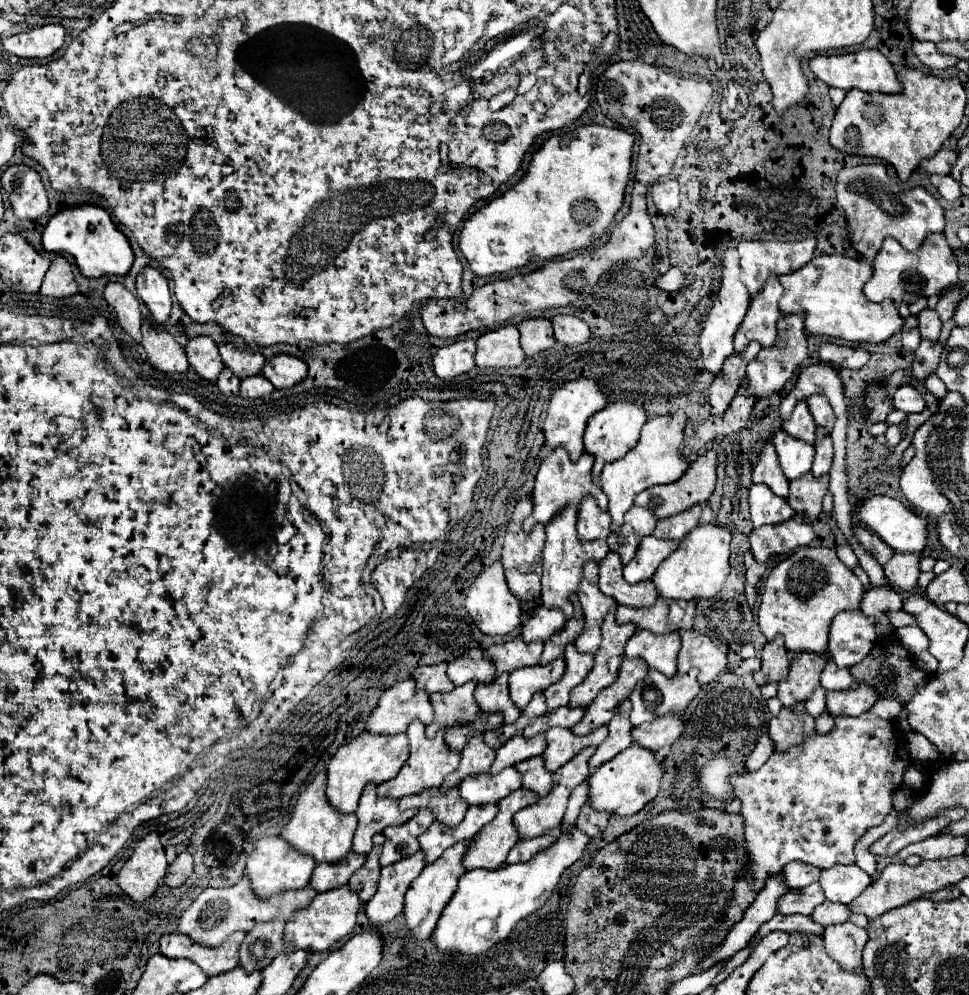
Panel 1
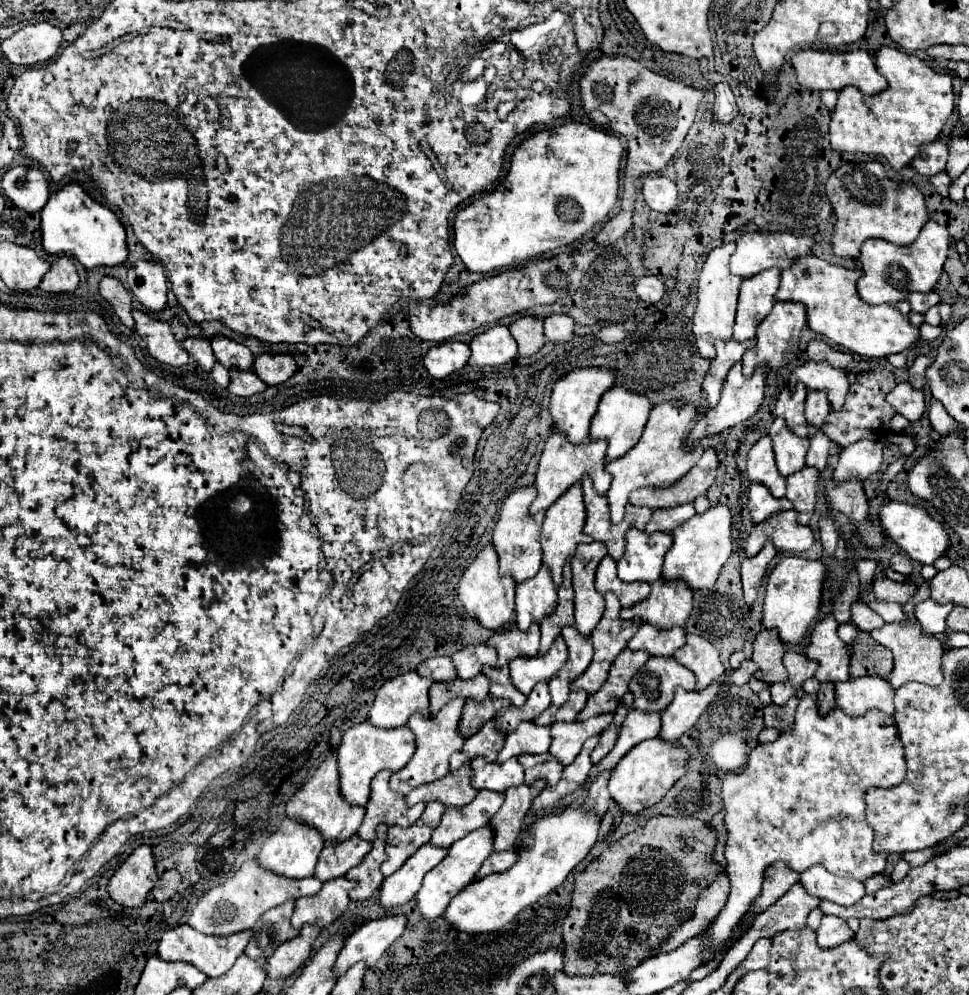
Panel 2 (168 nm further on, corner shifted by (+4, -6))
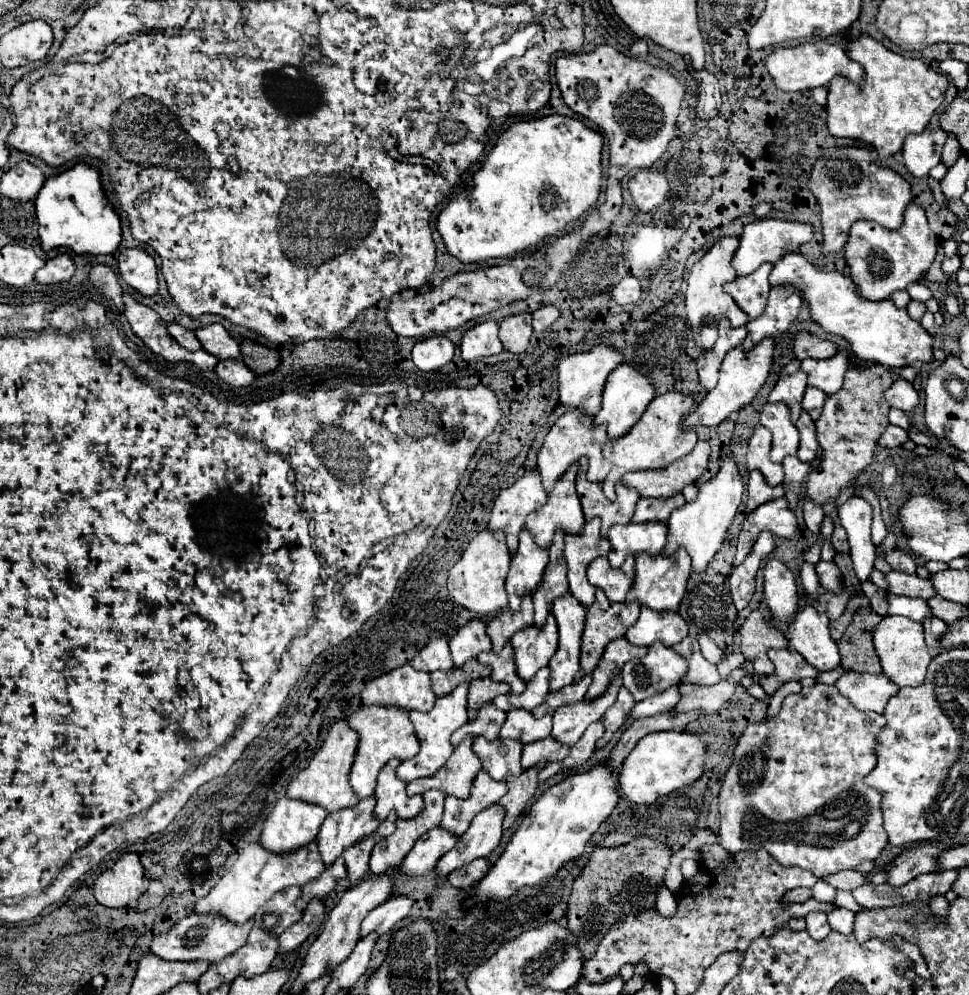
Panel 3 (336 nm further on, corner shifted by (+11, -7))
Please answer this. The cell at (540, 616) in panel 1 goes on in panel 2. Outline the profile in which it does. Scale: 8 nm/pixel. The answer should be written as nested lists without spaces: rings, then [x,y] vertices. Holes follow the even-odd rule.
[[[542,564],[540,572],[534,578],[516,584],[516,624],[520,630],[528,630],[532,622],[540,622],[554,608],[556,608],[556,586],[552,586],[552,576],[548,574],[548,568]]]

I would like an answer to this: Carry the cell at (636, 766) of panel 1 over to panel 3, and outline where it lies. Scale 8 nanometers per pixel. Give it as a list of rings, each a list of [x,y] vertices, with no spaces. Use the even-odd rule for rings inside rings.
[[[683,731],[649,733],[637,741],[619,771],[619,795],[631,803],[649,805],[659,797],[697,781],[705,765],[705,743]]]

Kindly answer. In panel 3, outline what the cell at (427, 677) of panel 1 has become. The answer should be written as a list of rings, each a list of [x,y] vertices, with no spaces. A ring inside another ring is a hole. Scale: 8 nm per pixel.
[[[435,639],[433,643],[429,643],[429,647],[423,647],[421,655],[417,655],[417,659],[413,659],[413,669],[417,671],[451,671],[453,661],[451,661],[451,653],[449,653],[449,643],[445,639]]]

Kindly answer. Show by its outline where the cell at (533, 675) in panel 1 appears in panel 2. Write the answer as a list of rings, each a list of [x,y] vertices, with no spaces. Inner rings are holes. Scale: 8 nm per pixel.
[[[562,636],[556,638],[548,654],[538,654],[538,658],[516,658],[516,662],[510,662],[510,676],[514,686],[520,692],[530,694],[540,680],[552,680],[564,666],[566,658],[568,652]]]

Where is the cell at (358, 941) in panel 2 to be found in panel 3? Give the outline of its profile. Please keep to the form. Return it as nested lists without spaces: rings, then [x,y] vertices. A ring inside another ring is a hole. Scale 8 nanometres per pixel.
[[[391,897],[385,903],[377,905],[361,923],[361,937],[367,937],[369,933],[377,933],[383,937],[385,933],[391,933],[399,921],[403,921],[411,911],[413,901],[409,897]]]

